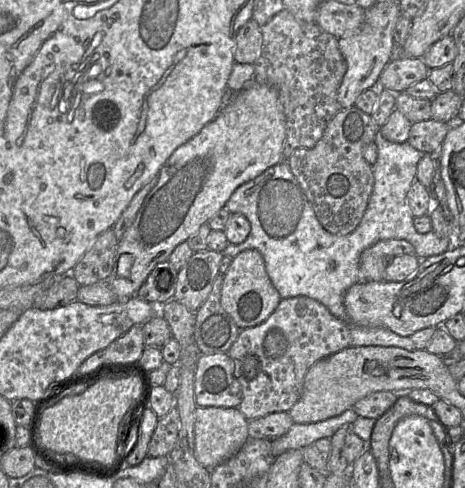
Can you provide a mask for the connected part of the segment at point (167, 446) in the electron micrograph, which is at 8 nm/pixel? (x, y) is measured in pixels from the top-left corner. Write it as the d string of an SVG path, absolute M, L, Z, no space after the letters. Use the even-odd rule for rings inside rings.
M175 406L158 419L148 445L147 457L169 456L178 438L179 420L179 413Z

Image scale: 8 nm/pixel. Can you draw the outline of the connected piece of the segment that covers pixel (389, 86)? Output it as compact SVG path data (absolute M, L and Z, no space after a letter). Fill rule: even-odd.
M393 57L382 71L376 88L399 94L411 85L428 79L430 70L422 58Z

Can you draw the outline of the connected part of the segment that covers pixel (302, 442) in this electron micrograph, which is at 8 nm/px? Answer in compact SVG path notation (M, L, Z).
M348 409L323 421L307 424L293 423L287 433L271 440L272 458L276 458L288 450L303 449L321 438L330 439L342 427L349 427L350 430L350 425L357 417L359 416L353 409Z

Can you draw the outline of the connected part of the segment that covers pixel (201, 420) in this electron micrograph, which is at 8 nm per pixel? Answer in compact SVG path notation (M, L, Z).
M199 407L194 413L194 456L208 470L234 456L248 439L248 420L238 408Z

